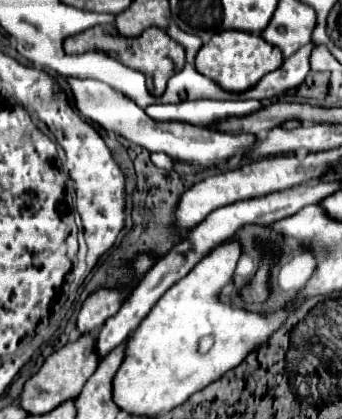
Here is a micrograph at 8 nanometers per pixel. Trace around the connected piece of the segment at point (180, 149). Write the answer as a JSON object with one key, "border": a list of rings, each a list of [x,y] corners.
{"border":[[[67,79],[67,83],[71,87],[73,101],[83,117],[99,123],[107,131],[111,131],[111,129],[119,131],[125,139],[149,149],[151,153],[163,151],[171,159],[177,159],[183,163],[195,163],[195,165],[203,165],[203,167],[227,165],[231,159],[243,155],[245,149],[249,149],[257,141],[255,135],[225,135],[225,133],[217,133],[217,131],[189,125],[189,123],[171,123],[171,121],[151,119],[127,95],[123,95],[95,79]]]}

